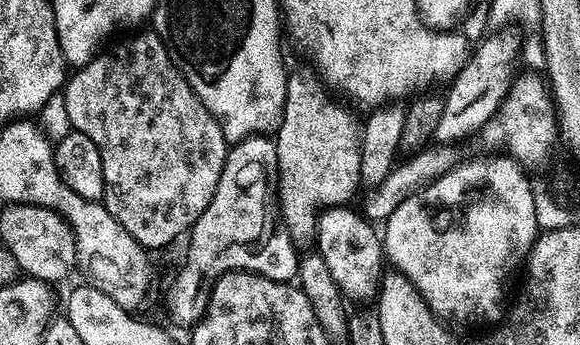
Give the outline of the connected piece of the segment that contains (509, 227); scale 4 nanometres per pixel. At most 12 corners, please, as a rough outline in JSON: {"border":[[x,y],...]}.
{"border":[[505,153],[458,162],[383,224],[446,324],[501,322],[539,234]]}

